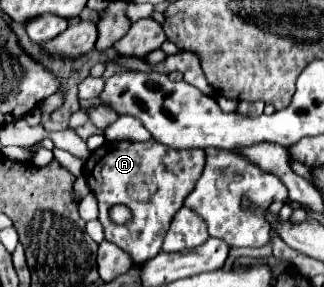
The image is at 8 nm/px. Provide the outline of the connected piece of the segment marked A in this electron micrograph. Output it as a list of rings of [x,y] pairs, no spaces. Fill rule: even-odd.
[[[156,140],[146,142],[106,142],[102,148],[94,150],[90,162],[86,162],[86,172],[94,180],[86,180],[92,194],[100,204],[100,222],[108,242],[114,242],[126,250],[134,264],[154,258],[160,248],[164,234],[172,222],[172,216],[182,208],[184,198],[196,186],[206,162],[204,150],[172,150],[160,146]],[[112,204],[126,204],[134,218],[126,226],[116,226],[108,218],[108,208]]]

